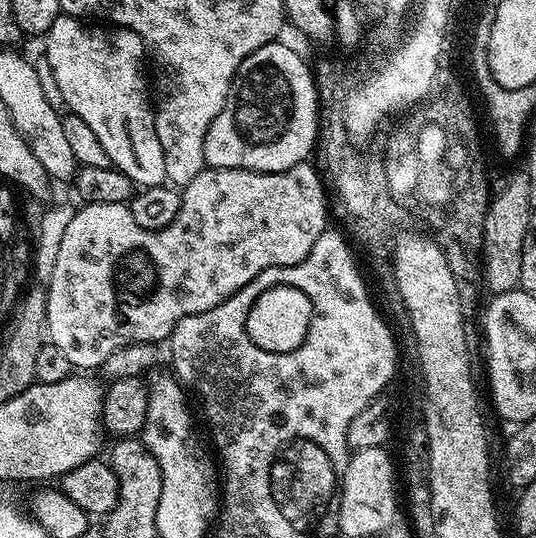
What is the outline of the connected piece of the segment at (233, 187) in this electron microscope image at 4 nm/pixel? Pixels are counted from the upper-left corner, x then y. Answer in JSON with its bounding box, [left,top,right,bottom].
[45,162,329,370]

